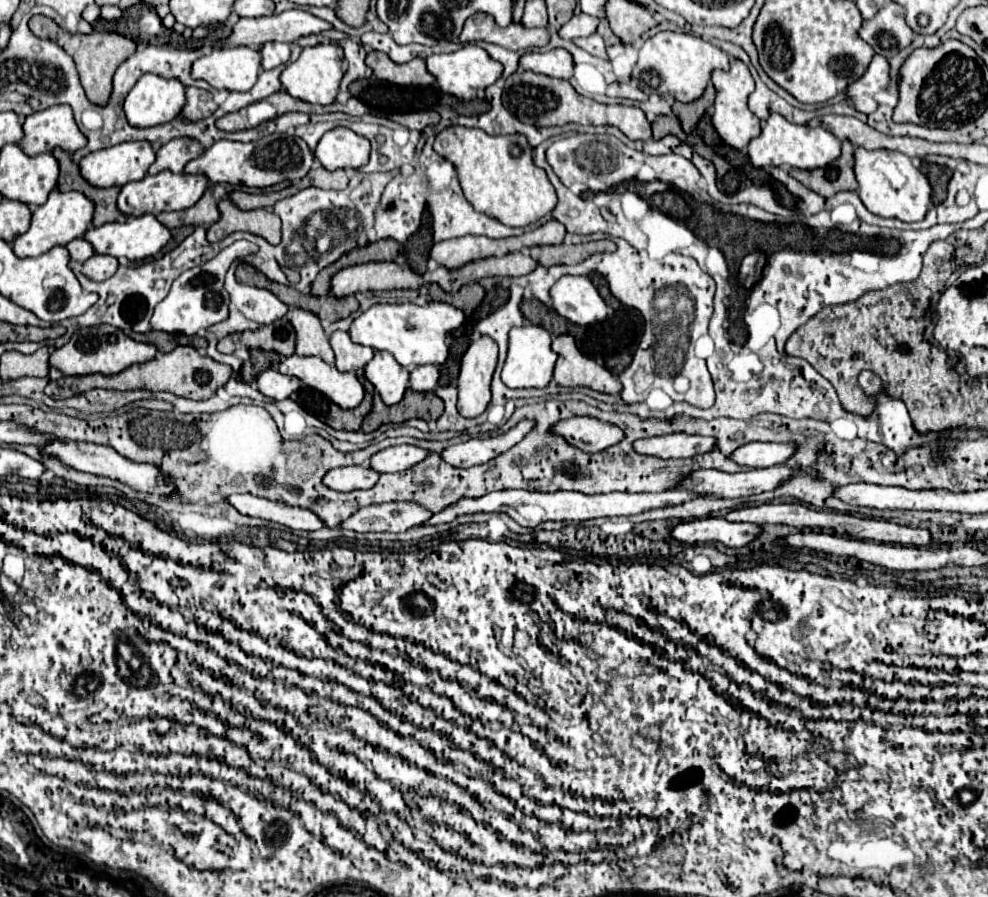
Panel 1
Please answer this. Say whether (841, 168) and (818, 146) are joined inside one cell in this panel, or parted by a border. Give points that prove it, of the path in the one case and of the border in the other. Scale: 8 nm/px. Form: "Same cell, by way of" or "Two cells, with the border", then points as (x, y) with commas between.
Two cells, with the border (787, 168), (795, 167), (803, 170), (816, 170), (819, 168), (824, 168), (825, 166), (832, 164), (842, 154), (842, 141)

